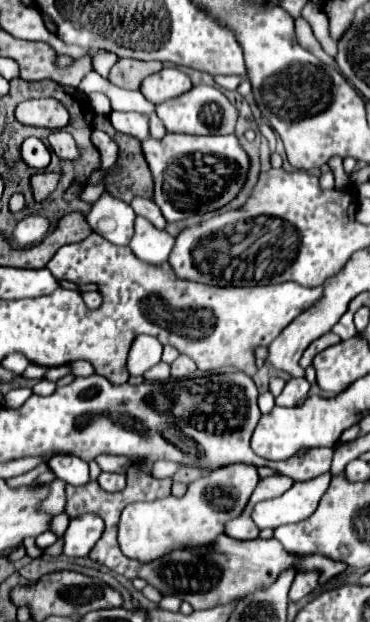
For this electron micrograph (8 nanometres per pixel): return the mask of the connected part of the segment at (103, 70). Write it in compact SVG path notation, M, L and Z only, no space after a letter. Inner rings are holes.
M97 50L95 56L93 56L93 68L95 68L101 76L105 76L105 78L107 78L107 74L109 74L109 70L111 70L111 66L113 66L115 62L117 62L117 56L111 54L111 52L107 52L107 50Z

